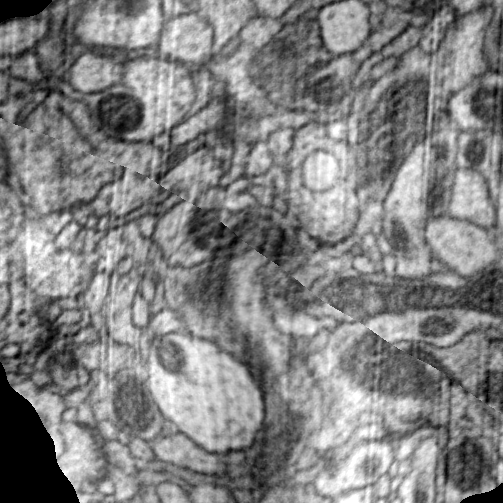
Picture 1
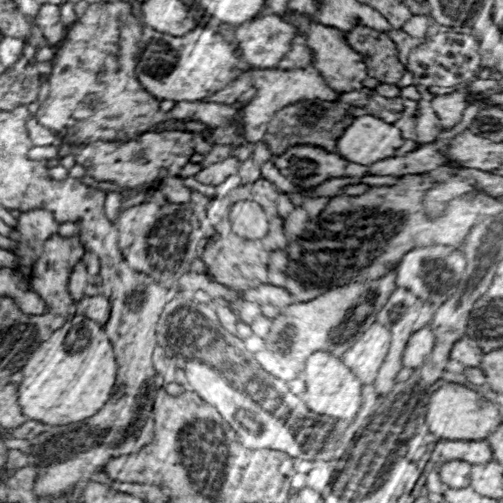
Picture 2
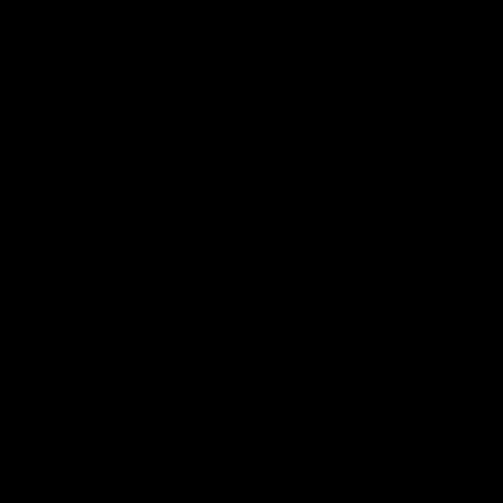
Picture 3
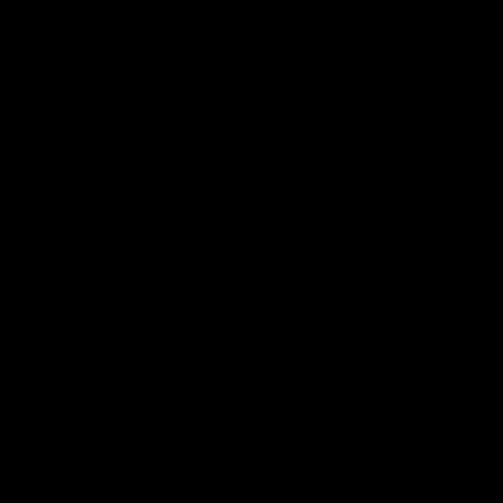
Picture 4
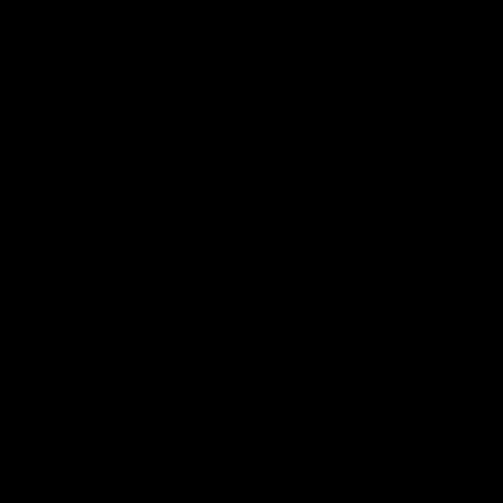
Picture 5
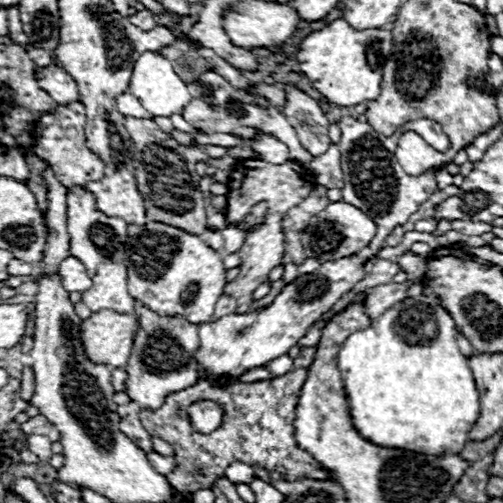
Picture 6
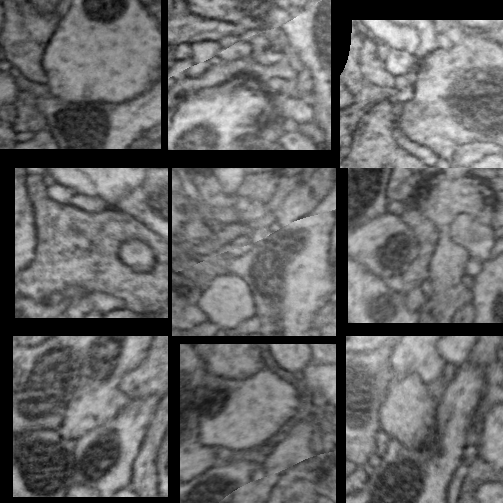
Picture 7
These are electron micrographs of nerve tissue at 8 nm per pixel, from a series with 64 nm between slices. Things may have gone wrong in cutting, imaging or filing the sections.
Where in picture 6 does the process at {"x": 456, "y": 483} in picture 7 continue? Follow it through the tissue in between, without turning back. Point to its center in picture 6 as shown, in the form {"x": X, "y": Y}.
{"x": 27, "y": 388}

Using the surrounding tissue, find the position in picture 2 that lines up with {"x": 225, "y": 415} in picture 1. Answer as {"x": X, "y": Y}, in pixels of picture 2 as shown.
{"x": 65, "y": 399}

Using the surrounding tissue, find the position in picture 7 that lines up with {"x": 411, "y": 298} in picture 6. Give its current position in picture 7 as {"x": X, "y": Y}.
{"x": 269, "y": 143}

